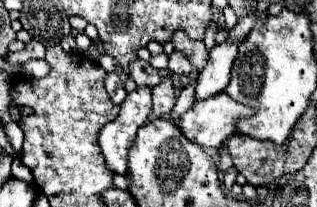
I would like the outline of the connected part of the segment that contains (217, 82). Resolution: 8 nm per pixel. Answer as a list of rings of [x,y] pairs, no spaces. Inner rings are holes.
[[[222,42],[210,50],[208,64],[196,78],[196,102],[220,94],[230,82],[230,68],[236,58],[236,44]]]

